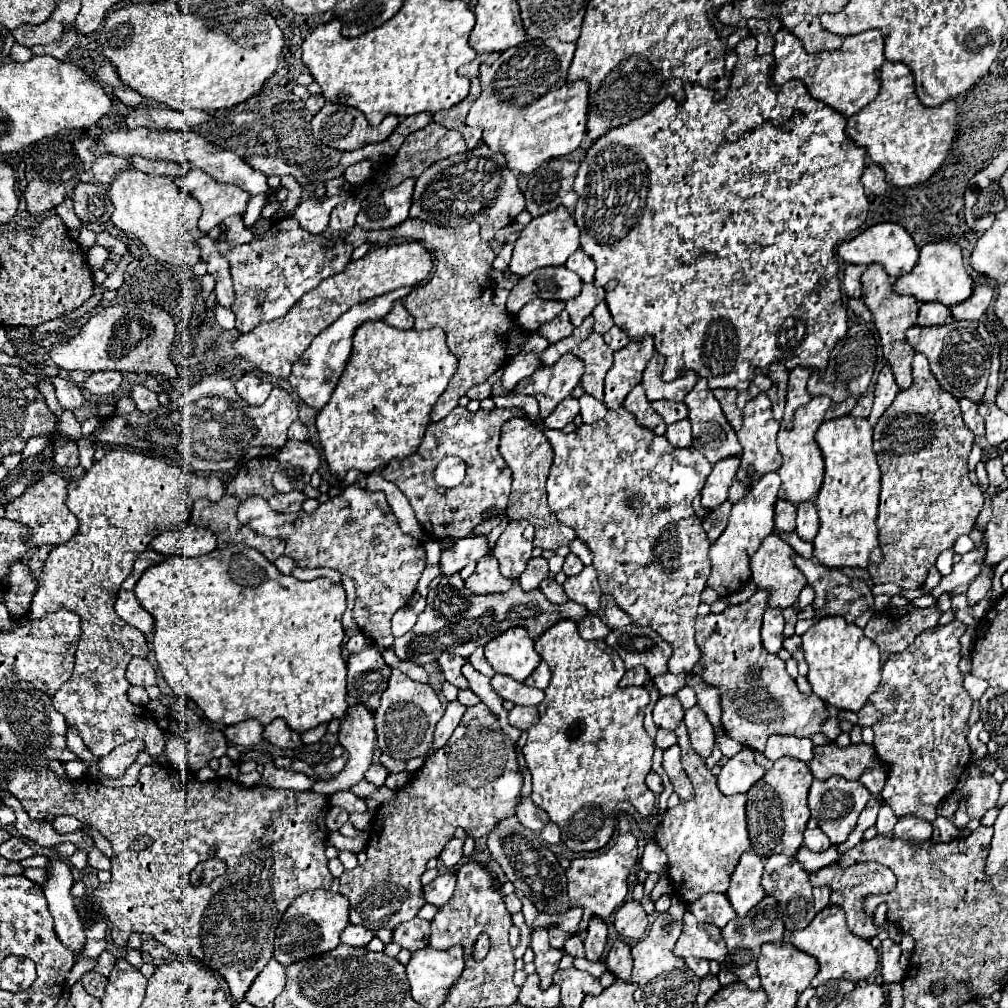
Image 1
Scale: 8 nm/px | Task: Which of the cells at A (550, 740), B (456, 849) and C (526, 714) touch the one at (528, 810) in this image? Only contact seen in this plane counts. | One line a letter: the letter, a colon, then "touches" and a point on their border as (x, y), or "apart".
A: touches (540, 807)
B: apart
C: apart

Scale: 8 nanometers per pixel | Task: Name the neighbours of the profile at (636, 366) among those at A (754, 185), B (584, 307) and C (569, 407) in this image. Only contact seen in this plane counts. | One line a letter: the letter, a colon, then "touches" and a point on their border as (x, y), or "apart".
A: touches (647, 335)
B: apart
C: apart

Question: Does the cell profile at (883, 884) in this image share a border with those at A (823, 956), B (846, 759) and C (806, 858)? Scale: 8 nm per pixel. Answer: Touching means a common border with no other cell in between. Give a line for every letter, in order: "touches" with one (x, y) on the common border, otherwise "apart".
A: touches (847, 923)
B: apart
C: touches (823, 866)

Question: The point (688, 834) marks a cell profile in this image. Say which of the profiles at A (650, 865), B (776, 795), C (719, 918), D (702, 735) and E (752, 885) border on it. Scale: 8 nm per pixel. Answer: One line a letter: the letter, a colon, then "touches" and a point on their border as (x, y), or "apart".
A: touches (665, 852)
B: touches (746, 823)
C: touches (703, 895)
D: touches (690, 742)
E: touches (734, 868)

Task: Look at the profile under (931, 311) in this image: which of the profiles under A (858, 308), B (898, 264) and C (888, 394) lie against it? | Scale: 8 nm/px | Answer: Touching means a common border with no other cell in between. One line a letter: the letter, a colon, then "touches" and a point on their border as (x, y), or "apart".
A: apart
B: apart
C: apart

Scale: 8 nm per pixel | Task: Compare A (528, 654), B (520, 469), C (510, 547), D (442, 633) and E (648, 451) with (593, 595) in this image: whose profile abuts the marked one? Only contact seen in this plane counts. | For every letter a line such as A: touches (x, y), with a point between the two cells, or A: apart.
A: apart
B: apart
C: apart
D: touches (580, 604)
E: touches (597, 578)

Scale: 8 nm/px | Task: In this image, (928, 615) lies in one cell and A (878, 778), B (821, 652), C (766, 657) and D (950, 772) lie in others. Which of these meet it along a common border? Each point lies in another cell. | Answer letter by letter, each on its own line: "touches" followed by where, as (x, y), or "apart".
A: apart
B: touches (871, 640)
C: apart
D: touches (914, 640)

